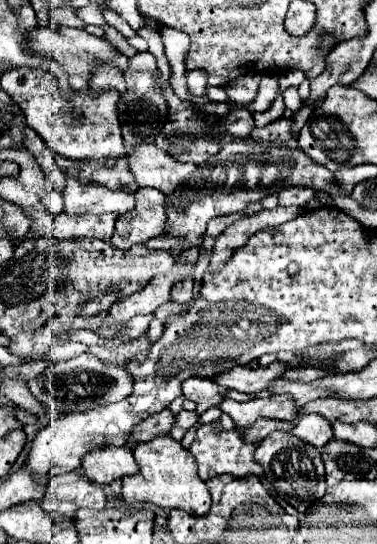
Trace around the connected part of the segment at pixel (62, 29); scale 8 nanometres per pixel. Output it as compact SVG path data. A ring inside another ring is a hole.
M52 23L48 27L38 25L38 29L32 29L32 49L36 49L36 53L44 53L44 57L52 57L52 61L56 61L56 65L60 65L64 69L64 73L68 75L68 81L74 89L82 89L88 85L90 65L94 61L114 61L122 69L126 69L126 65L128 65L128 57L124 57L112 45L108 45L106 39L94 37L94 35L86 33L84 29L66 27L60 23Z

